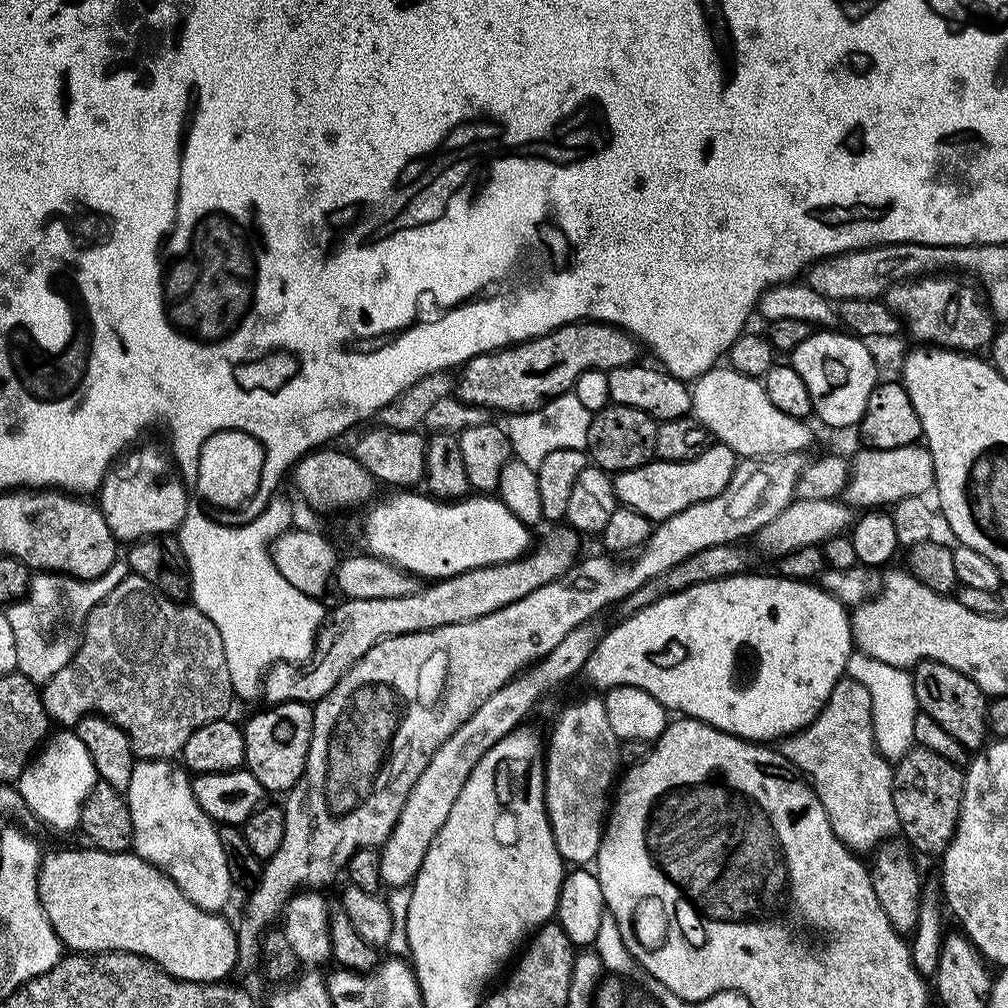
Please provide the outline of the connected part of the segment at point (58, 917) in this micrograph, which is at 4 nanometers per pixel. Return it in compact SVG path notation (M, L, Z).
M83 846L84 848L72 848L69 852L52 852L43 857L40 861L40 873L36 881L38 882L38 898L42 902L42 910L46 910L46 918L50 918L50 926L58 934L61 945L73 953L78 952L133 952L143 956L146 960L151 960L166 974L170 974L179 980L189 980L199 984L215 984L224 982L229 979L228 976L238 964L238 949L236 947L236 928L228 920L223 920L223 915L215 912L207 912L200 909L186 894L179 889L178 885L167 876L166 873L160 872L150 862L144 861L142 857L136 855L132 850L126 852L103 852L100 848Z

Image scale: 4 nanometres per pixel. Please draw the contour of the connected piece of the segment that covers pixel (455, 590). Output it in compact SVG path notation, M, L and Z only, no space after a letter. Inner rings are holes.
M560 527L540 545L537 543L527 554L509 564L495 564L457 576L447 576L444 580L424 586L428 588L421 587L402 598L341 599L340 605L331 609L316 637L310 663L301 668L293 663L273 664L263 677L262 696L268 699L269 705L282 704L285 700L312 704L330 694L330 690L338 684L338 678L342 678L342 674L350 670L350 666L354 666L354 662L358 662L366 650L373 648L379 640L470 622L474 618L494 614L494 610L502 610L502 606L518 602L518 598L526 598L526 594L538 590L538 586L546 586L563 576L581 555L581 533L574 528Z

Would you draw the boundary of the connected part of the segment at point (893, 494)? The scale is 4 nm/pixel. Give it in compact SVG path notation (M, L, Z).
M911 444L897 448L865 447L863 451L851 457L850 479L842 493L853 509L880 510L896 505L908 496L927 497L933 491L936 482L934 458L927 447Z

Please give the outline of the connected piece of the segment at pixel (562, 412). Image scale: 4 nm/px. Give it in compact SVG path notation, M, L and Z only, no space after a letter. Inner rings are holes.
M569 390L562 396L555 396L553 400L532 412L509 415L507 420L506 431L508 441L512 444L512 455L531 468L542 466L542 458L546 458L546 454L551 454L553 450L578 450L588 447L592 413L586 410L586 406L582 406L582 402L578 402L575 391Z

